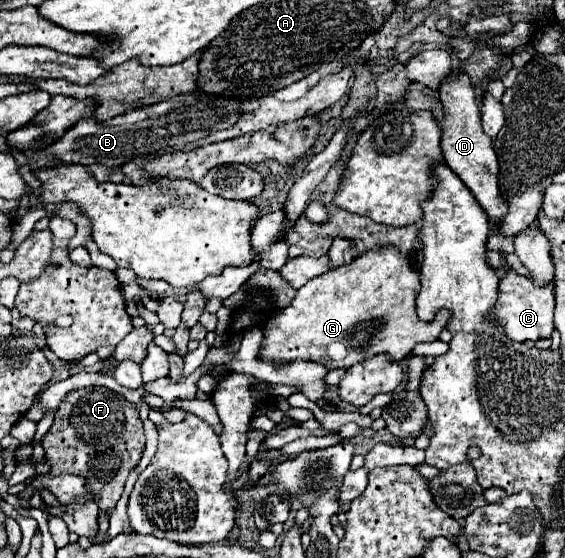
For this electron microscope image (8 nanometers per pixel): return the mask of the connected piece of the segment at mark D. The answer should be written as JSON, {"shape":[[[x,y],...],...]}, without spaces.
{"shape":[[[450,74],[444,84],[440,84],[440,102],[444,106],[444,120],[442,120],[442,154],[448,166],[460,176],[460,180],[470,188],[474,198],[482,204],[492,226],[498,226],[500,220],[508,212],[508,204],[500,194],[498,188],[498,156],[492,148],[492,140],[484,136],[480,124],[480,110],[476,102],[474,88],[468,76],[454,76]]]}

